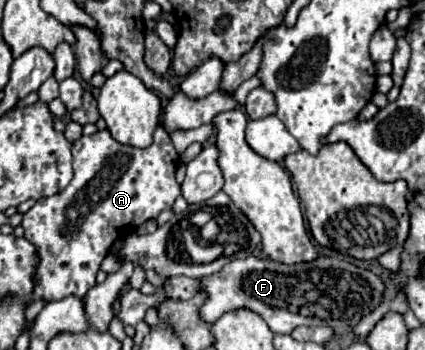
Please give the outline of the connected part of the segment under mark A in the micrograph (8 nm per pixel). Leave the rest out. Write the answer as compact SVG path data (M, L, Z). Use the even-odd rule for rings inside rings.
M156 128L154 142L140 150L134 146L124 146L116 142L108 130L96 132L92 136L82 136L72 144L74 154L74 178L72 182L58 194L38 200L22 220L24 238L36 246L38 266L34 276L34 288L28 298L28 304L44 300L44 302L56 302L66 296L82 298L94 284L96 284L96 272L100 270L100 262L108 254L110 246L122 238L126 232L134 232L138 226L142 226L146 220L156 218L164 208L170 208L180 194L180 186L176 184L174 170L180 162L180 156L176 154L170 136L164 132L164 128Z

